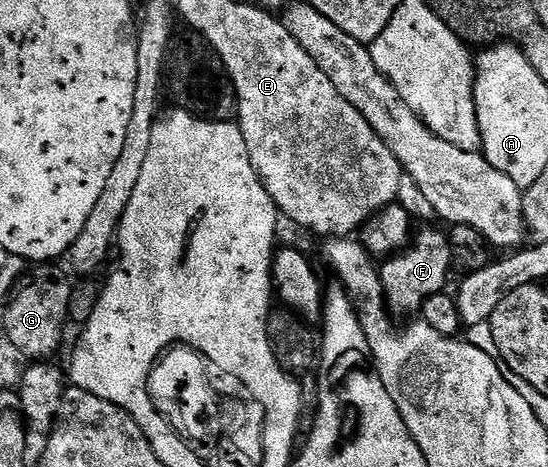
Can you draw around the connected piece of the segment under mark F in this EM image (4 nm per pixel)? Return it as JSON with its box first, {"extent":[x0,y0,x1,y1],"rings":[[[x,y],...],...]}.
{"extent":[379,229,453,314],"rings":[[[423,229],[414,234],[410,245],[386,258],[379,265],[379,278],[383,280],[383,296],[392,314],[418,314],[430,296],[448,288],[447,276],[453,273],[451,242],[448,234],[439,229]]]}

